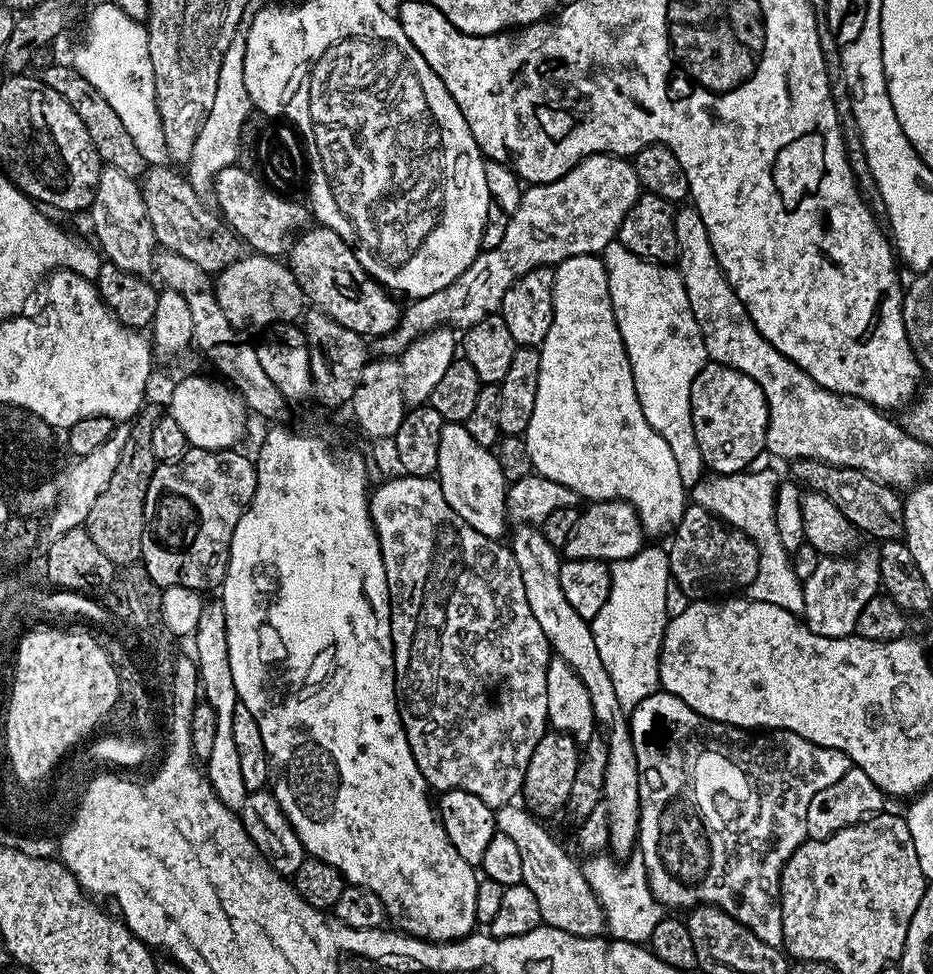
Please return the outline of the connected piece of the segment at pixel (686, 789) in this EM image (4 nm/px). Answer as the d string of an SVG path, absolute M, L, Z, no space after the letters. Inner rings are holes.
M663 690L651 692L649 696L642 698L642 702L638 702L636 708L631 709L630 727L636 755L636 768L640 772L638 856L644 861L648 885L656 895L656 899L669 909L691 910L697 906L721 908L723 912L730 914L738 922L742 922L742 926L750 929L755 936L762 938L762 942L780 948L784 943L782 910L780 909L780 875L790 854L794 854L794 850L798 850L798 846L803 844L807 837L806 810L810 806L810 798L814 798L818 790L826 790L826 786L838 782L838 778L846 774L846 770L850 767L847 754L826 746L818 746L790 730L781 728L749 730L735 728L733 724L719 724L704 716L699 716L697 712L690 710L690 706L686 706L686 702L682 702L682 698L674 698L674 694Z

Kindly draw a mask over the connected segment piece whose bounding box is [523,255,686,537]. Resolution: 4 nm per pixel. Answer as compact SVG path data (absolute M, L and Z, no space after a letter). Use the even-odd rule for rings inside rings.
M599 255L575 256L566 258L554 268L554 314L550 322L550 330L546 338L538 345L540 350L540 369L538 370L538 398L534 398L534 414L530 418L530 426L523 437L530 450L533 469L539 475L550 478L570 490L574 490L585 501L624 500L638 514L641 526L649 537L671 533L682 518L686 507L686 489L682 486L682 477L678 475L678 462L674 462L674 454L670 454L670 446L666 446L666 438L658 434L646 422L646 414L642 414L642 406L638 402L638 394L634 386L634 374L630 370L630 358L626 354L626 346L622 342L622 334L618 330L618 322L614 318L614 310L610 302L608 289L608 271Z

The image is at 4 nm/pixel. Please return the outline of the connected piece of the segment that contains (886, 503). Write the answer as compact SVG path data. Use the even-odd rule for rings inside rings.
M793 460L790 468L793 481L799 482L807 491L830 498L830 502L834 502L834 506L838 506L838 510L842 510L842 514L846 514L849 522L863 535L865 532L866 535L873 536L876 542L898 540L903 537L904 501L897 489L881 484L862 470L838 468L821 460Z

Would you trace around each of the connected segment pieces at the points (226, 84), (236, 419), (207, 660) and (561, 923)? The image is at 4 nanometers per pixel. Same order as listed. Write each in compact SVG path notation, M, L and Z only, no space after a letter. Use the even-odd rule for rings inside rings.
M237 34L230 50L226 50L226 58L222 58L222 70L218 74L218 94L214 94L214 106L210 106L202 130L194 142L194 154L186 165L188 181L200 197L207 197L207 192L209 195L213 191L219 172L237 163L240 135L244 132L248 112L252 111L252 101L248 98L244 78L244 36Z
M188 376L172 388L170 414L174 422L182 426L182 434L186 434L189 445L193 448L235 449L239 445L236 443L244 436L246 405L235 391L230 390L227 383L216 380L211 380L208 376Z
M209 599L202 606L202 614L198 618L198 626L194 633L195 640L194 659L196 669L200 671L200 691L206 703L214 706L214 718L218 722L218 731L214 734L214 746L206 757L206 775L214 794L218 794L218 798L229 810L239 813L249 792L246 790L246 781L242 778L242 766L238 763L238 746L234 746L232 733L234 710L238 701L234 674L230 674L230 650L226 646L226 610L223 599Z
M513 802L495 809L496 831L506 834L522 853L522 878L538 902L540 919L547 927L566 930L582 938L603 937L608 927L602 906L586 882L583 867L543 828L527 807ZM520 807L520 808L519 808ZM540 823L540 824L539 824Z

